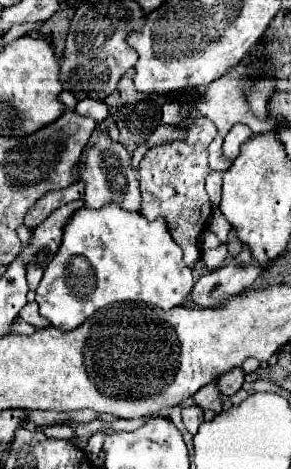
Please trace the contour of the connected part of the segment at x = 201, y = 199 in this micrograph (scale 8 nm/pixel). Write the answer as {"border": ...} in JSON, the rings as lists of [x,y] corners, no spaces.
{"border":[[[197,116],[193,126],[179,126],[185,130],[183,140],[171,140],[165,144],[157,144],[147,150],[139,164],[139,182],[141,182],[141,214],[147,220],[155,220],[163,216],[171,230],[173,240],[185,252],[185,264],[189,268],[199,260],[199,236],[207,228],[211,216],[211,202],[205,192],[205,176],[207,176],[207,146],[217,134],[217,128],[209,118]]]}

